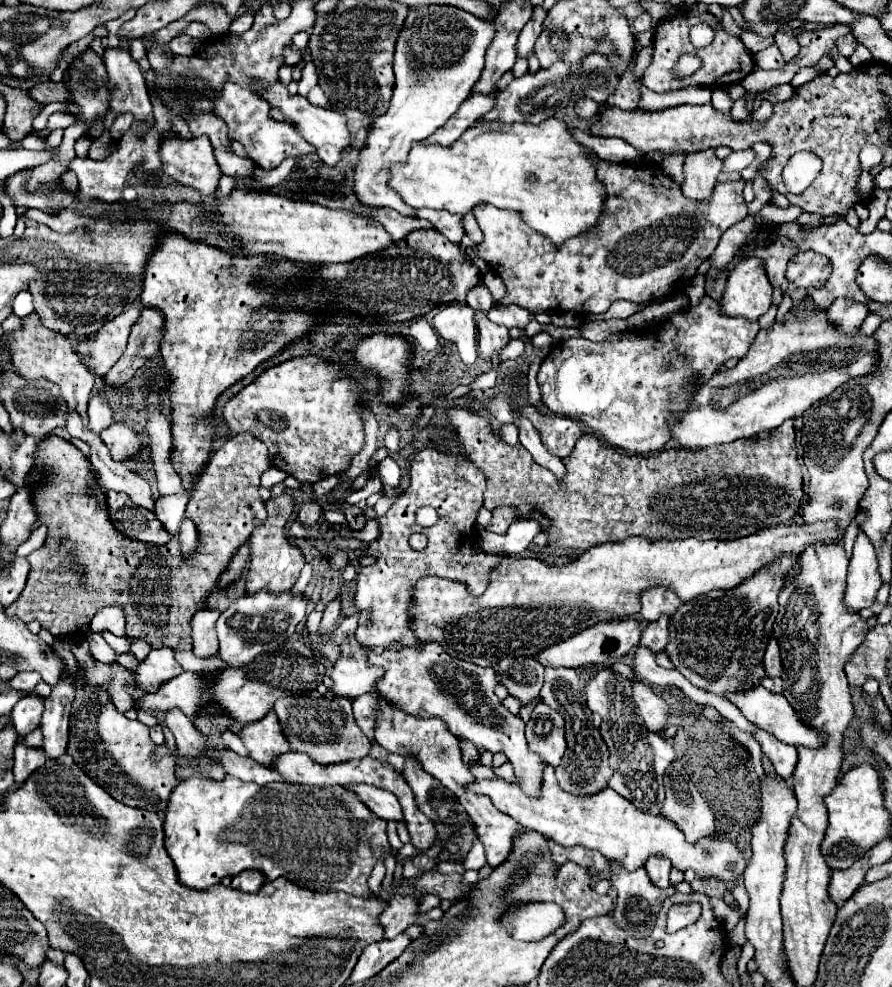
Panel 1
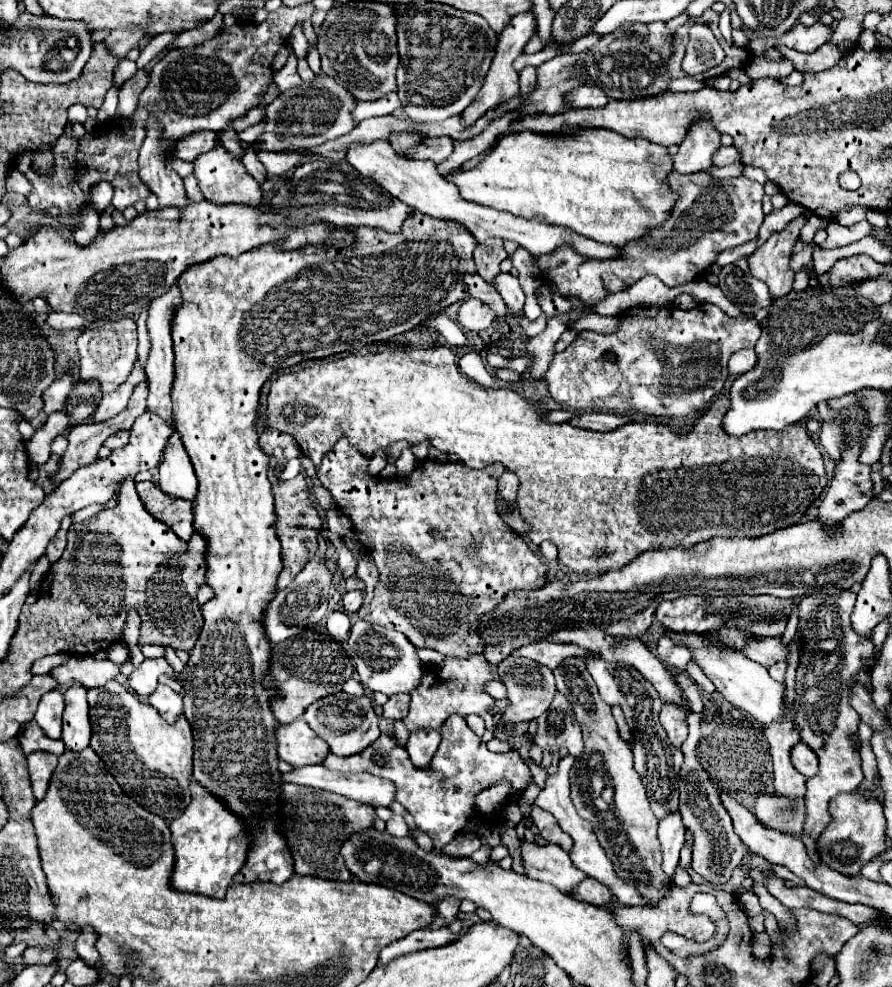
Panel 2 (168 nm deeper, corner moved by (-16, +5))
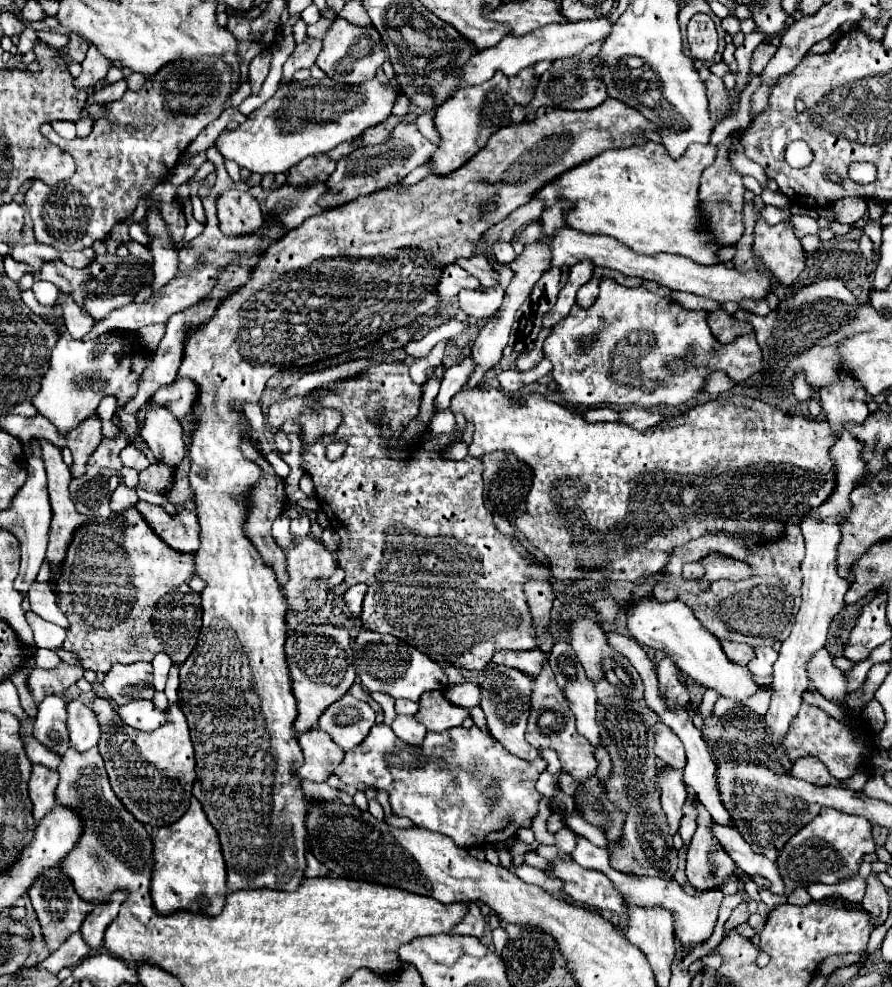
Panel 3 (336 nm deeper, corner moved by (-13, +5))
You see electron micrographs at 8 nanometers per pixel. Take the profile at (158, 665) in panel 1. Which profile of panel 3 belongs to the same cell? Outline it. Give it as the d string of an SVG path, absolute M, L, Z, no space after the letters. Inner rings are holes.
M151 663L113 665L103 679L101 697L111 699L117 705L125 705L137 699L139 685L151 685L151 677Z

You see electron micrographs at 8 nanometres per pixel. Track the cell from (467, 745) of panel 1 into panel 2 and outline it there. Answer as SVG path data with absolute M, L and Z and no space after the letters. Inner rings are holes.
M448 717L444 727L440 729L442 743L440 749L434 755L434 761L428 769L416 769L410 763L408 751L396 743L394 737L388 733L382 733L382 737L376 741L376 745L364 749L362 753L356 753L352 757L336 757L330 753L322 765L332 771L342 773L372 773L382 779L390 779L398 787L396 801L406 807L406 811L414 817L416 827L426 833L434 847L440 851L446 843L452 841L454 835L458 835L464 829L464 823L468 817L476 815L474 811L474 797L496 785L498 781L506 779L510 781L514 795L520 795L526 787L526 781L530 779L530 769L520 759L518 751L508 753L492 753L488 751L486 743L472 733L472 729L466 725L464 717Z

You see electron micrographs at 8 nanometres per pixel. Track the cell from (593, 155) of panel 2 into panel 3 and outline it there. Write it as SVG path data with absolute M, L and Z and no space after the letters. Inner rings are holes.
M645 143L645 145L631 145L625 149L607 149L601 155L589 159L587 163L581 163L569 171L565 171L561 177L557 177L553 183L545 185L541 191L537 191L535 199L543 199L547 207L551 207L557 197L565 197L573 201L573 209L565 213L567 223L583 233L599 233L615 237L617 241L629 245L633 251L643 255L657 255L657 253L671 253L671 255L683 255L689 257L695 263L701 265L717 265L725 263L719 261L717 251L721 245L717 239L707 231L705 217L701 217L699 211L699 177L703 169L707 169L717 155L717 147L713 145L691 145L681 159L671 159L667 149L661 143Z

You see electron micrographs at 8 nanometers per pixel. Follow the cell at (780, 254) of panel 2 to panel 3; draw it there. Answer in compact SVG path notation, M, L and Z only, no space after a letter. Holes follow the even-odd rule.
M765 219L755 223L753 253L783 285L791 285L805 267L805 251L793 233L793 223L767 225Z

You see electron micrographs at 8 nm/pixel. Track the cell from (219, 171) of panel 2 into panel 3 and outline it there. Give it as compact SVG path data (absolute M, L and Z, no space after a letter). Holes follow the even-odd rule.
M225 191L217 201L217 217L219 217L219 229L227 237L237 237L245 233L255 233L263 225L263 213L259 209L259 203L251 195L241 195L239 191Z

